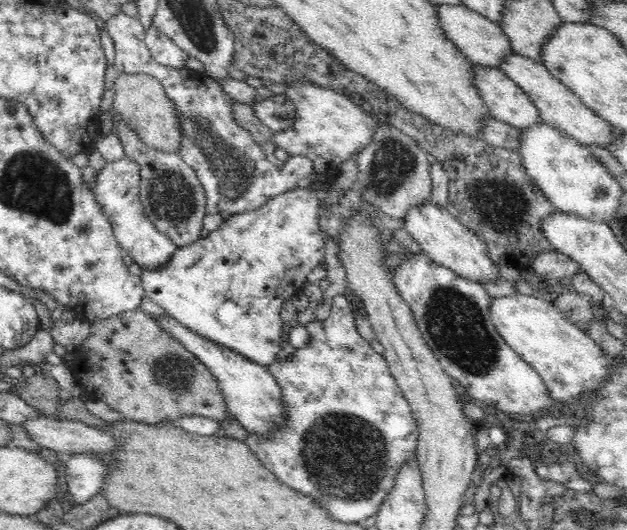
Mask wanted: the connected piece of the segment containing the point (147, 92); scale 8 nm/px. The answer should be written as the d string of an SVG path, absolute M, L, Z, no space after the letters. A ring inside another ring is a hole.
M119 71L113 89L114 100L110 110L110 117L114 116L112 126L115 127L120 120L124 120L146 146L164 152L178 152L181 145L181 130L176 107L166 96L159 80L150 75L129 75Z

